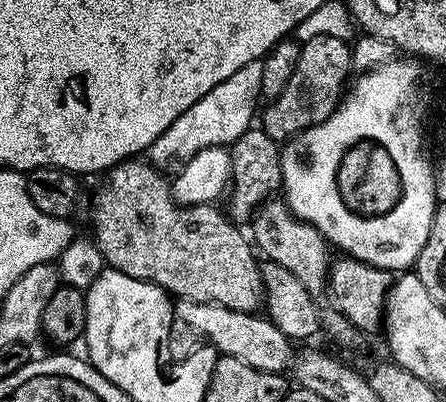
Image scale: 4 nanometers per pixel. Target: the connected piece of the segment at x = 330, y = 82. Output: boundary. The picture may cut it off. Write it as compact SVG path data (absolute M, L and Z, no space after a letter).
M326 32L305 41L300 50L300 62L296 62L296 70L292 70L292 78L288 78L288 86L265 105L267 108L263 112L261 109L260 127L274 140L285 142L324 122L337 110L351 79L350 72L352 48L349 43L345 44L340 37L329 36Z

